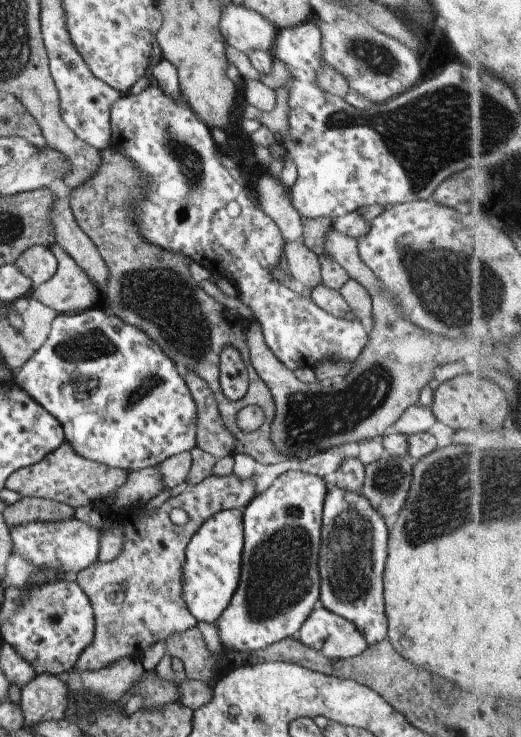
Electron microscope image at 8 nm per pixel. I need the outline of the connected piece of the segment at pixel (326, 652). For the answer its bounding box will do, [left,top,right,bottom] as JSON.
[295,604,368,659]

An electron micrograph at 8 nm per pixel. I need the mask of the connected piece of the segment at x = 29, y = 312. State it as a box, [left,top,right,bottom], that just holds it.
[21,300,56,352]

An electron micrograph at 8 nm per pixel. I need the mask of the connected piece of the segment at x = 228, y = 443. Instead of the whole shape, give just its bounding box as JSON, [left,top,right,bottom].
[180,369,236,459]

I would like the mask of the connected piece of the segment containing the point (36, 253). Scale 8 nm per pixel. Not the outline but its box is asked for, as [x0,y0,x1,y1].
[14,245,57,288]

